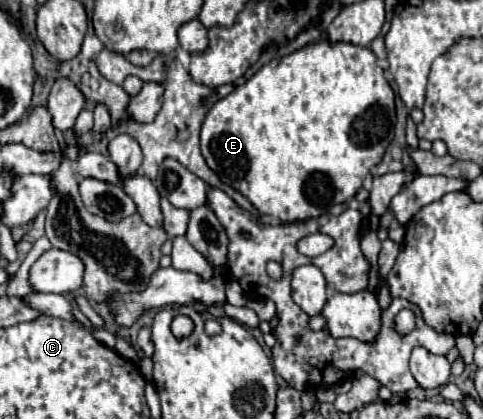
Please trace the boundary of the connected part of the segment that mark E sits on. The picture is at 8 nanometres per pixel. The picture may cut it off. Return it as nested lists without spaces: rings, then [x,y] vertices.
[[[317,42],[317,44],[303,46],[301,50],[295,50],[287,56],[273,58],[267,66],[263,66],[245,84],[235,88],[229,96],[217,100],[209,108],[209,112],[205,116],[205,122],[203,122],[203,128],[201,128],[201,152],[203,152],[203,158],[207,160],[207,166],[225,184],[239,190],[257,208],[259,214],[273,216],[281,224],[307,222],[311,218],[323,216],[331,206],[337,206],[337,204],[343,204],[343,202],[351,200],[359,192],[359,188],[363,186],[363,180],[367,178],[371,166],[381,162],[385,148],[393,140],[393,128],[395,128],[395,94],[393,94],[389,82],[383,76],[383,68],[377,66],[375,54],[371,52],[371,48],[361,48],[361,46],[353,46],[353,44],[345,44],[345,42],[337,42],[337,44]]]

